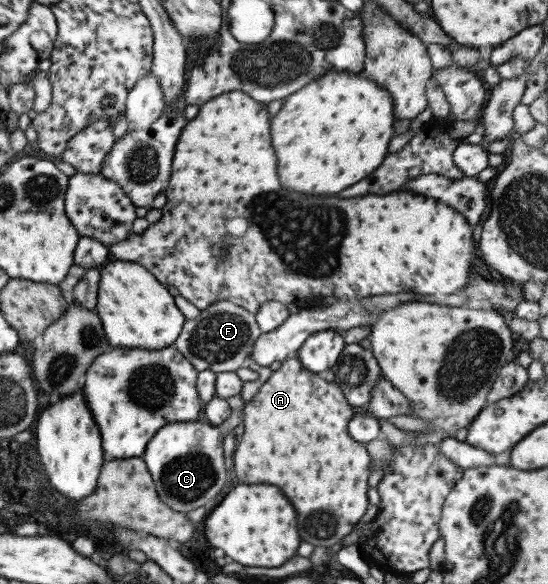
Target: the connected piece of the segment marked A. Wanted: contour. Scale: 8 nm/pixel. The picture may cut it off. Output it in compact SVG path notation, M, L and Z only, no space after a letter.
M288 356L272 367L268 379L252 398L243 404L242 436L233 448L234 474L240 482L244 480L246 484L262 482L278 486L296 510L298 538L312 546L328 548L342 540L346 534L350 534L352 526L360 520L369 503L366 482L370 458L365 445L354 442L346 432L346 424L352 415L352 407L336 383L327 382L318 373L309 372L294 356Z

